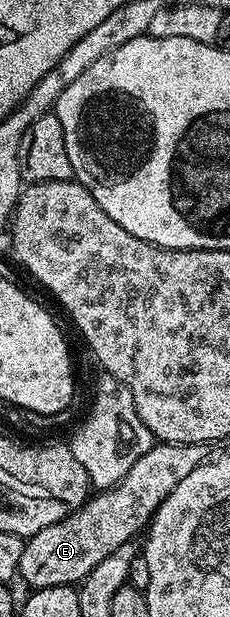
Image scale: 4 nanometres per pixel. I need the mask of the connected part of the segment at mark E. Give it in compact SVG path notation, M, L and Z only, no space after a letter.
M156 442L145 457L137 457L133 469L125 473L116 487L92 494L79 511L53 525L45 525L41 533L30 536L23 545L18 578L24 579L28 588L36 591L82 583L93 568L113 553L113 549L121 549L121 545L132 542L136 538L134 535L150 524L161 501L165 501L165 497L169 497L169 493L208 458L206 443Z

